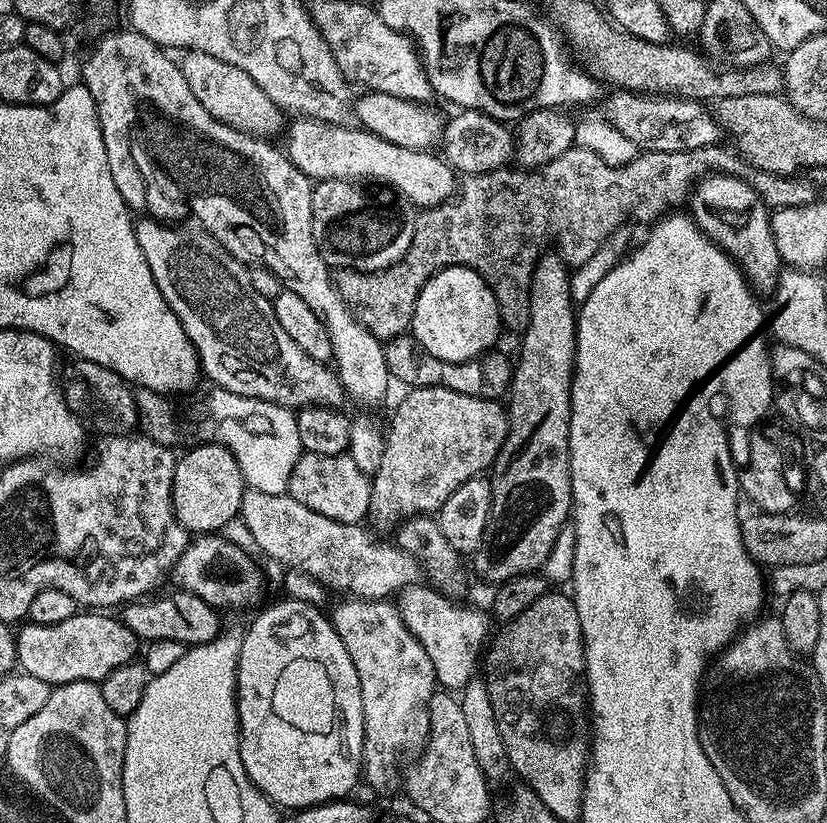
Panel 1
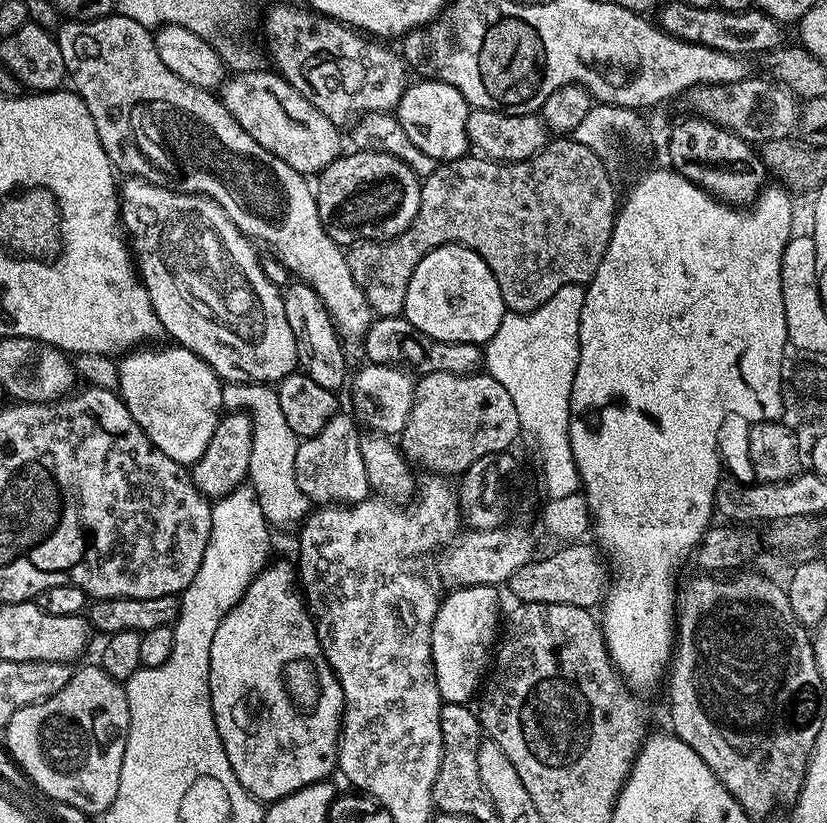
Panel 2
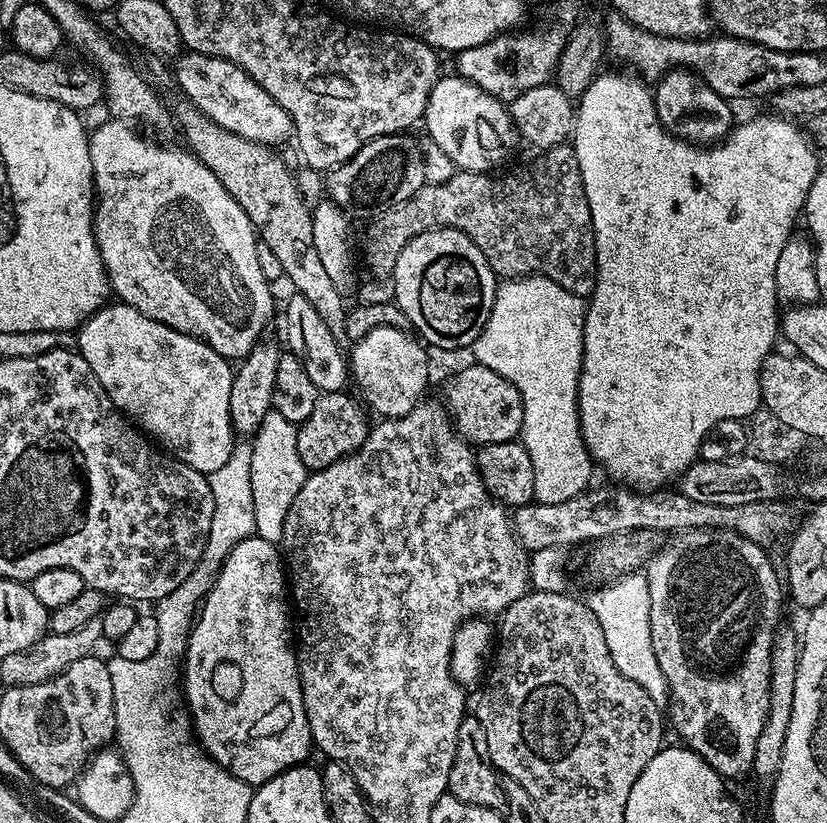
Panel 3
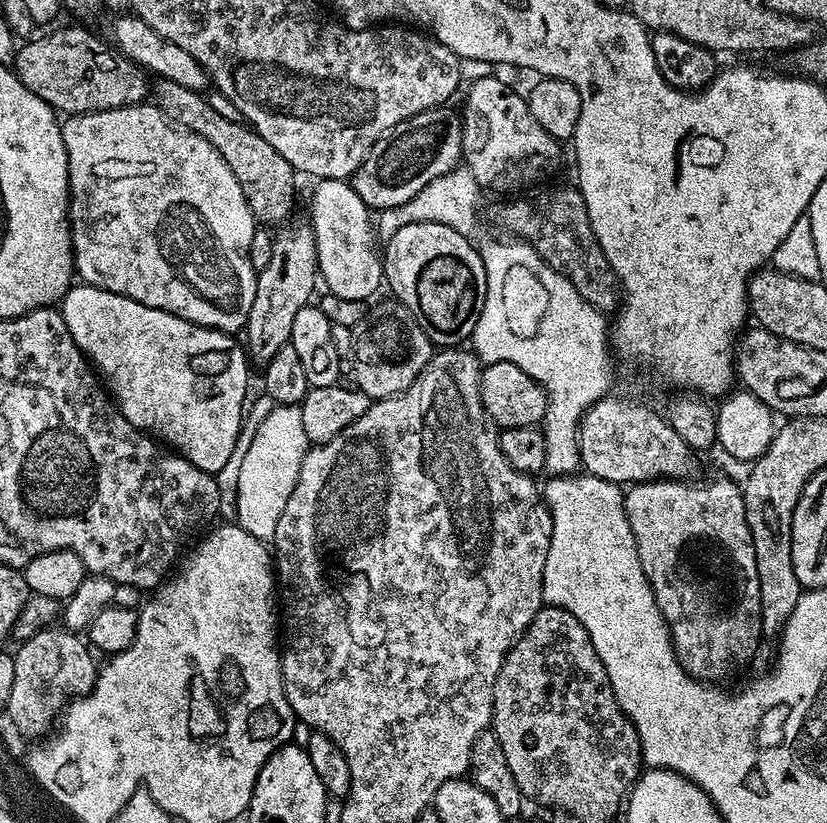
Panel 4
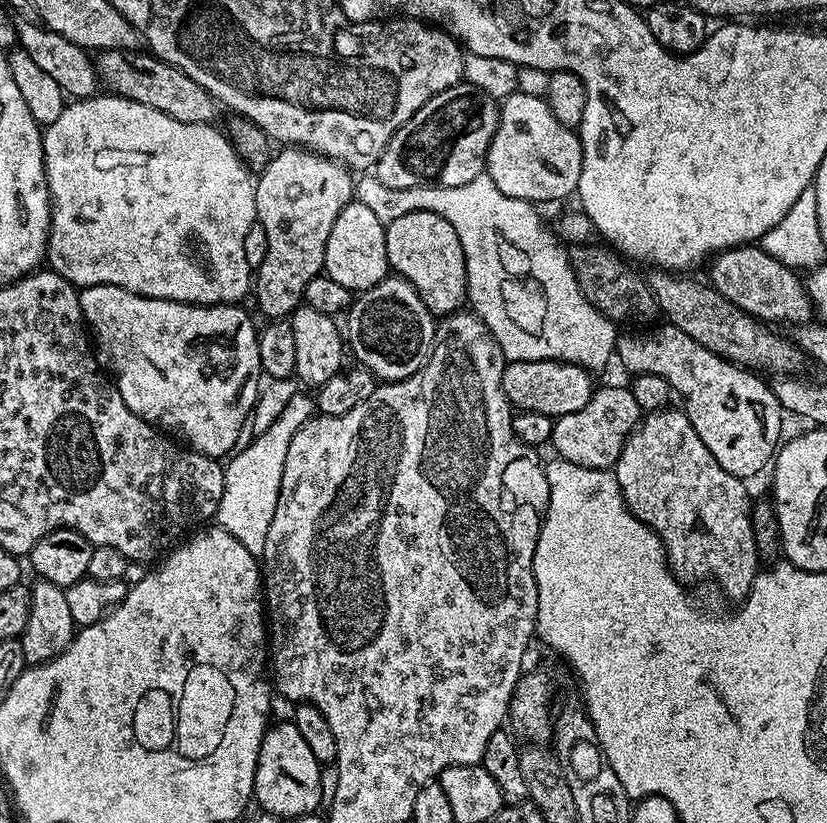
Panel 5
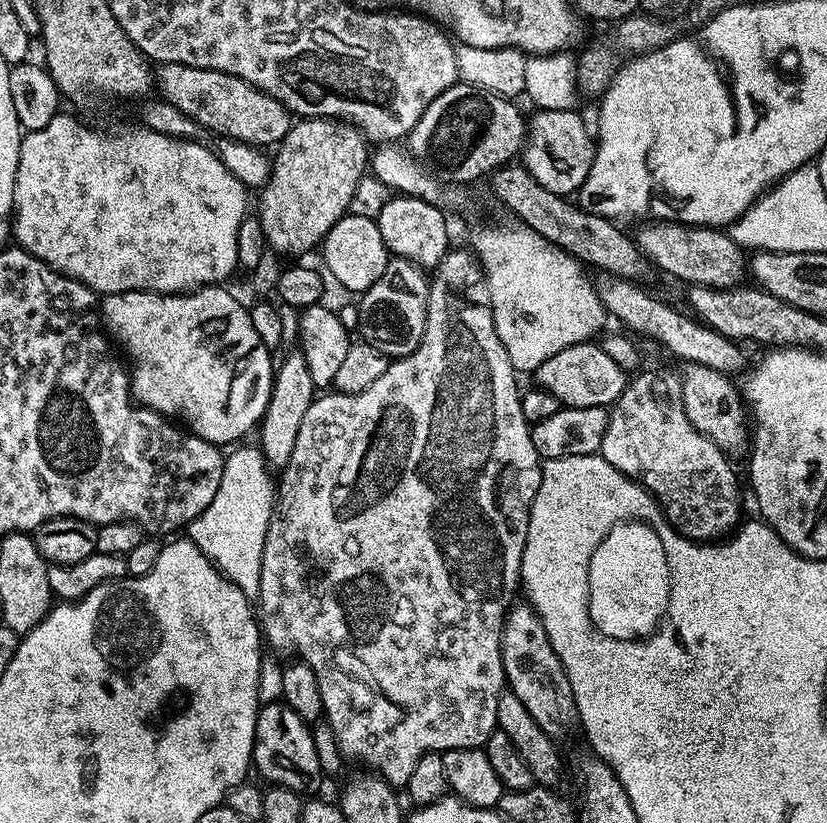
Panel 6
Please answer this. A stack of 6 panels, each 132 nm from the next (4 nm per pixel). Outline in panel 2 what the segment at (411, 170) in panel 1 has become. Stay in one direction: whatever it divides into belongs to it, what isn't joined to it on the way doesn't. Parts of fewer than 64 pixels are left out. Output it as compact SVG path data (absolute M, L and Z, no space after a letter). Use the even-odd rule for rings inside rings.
M272 70L264 71L237 72L229 75L219 89L220 100L226 110L230 110L234 122L238 122L238 126L242 126L242 130L246 130L246 134L250 134L250 138L258 142L258 146L270 150L270 154L282 158L282 162L286 162L294 170L305 174L323 172L326 166L330 166L330 162L334 162L342 154L341 129L332 124L326 114L319 112L301 92L294 90L294 86L290 86L290 82L286 82L283 76Z

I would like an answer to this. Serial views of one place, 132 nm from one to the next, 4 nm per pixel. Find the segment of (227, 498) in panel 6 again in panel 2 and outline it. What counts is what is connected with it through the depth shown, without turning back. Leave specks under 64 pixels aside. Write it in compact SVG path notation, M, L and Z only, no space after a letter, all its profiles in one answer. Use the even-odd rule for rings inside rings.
M228 382L222 387L222 402L228 410L239 410L252 417L254 442L250 450L248 480L255 490L262 514L273 529L288 528L292 523L303 521L310 511L310 501L298 486L294 474L294 458L298 438L286 418L282 415L282 406L278 403L278 394L270 384L255 382Z

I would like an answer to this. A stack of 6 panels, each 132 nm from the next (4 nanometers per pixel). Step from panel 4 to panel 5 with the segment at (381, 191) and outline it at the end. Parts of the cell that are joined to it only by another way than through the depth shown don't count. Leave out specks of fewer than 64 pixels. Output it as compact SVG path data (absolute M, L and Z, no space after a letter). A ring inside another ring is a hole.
M461 82L453 88L434 94L403 124L386 142L386 150L378 158L374 174L383 184L394 190L406 190L414 186L466 186L474 178L485 175L488 163L488 147L498 126L500 109L498 100L472 84Z

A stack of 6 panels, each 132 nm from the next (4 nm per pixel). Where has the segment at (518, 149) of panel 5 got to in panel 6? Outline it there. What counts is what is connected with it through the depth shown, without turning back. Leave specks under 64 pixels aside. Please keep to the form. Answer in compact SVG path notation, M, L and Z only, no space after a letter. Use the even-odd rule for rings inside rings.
M537 111L536 117L526 124L526 139L522 149L522 164L533 178L546 190L565 198L579 193L590 174L590 166L596 157L594 136L588 133L579 111Z

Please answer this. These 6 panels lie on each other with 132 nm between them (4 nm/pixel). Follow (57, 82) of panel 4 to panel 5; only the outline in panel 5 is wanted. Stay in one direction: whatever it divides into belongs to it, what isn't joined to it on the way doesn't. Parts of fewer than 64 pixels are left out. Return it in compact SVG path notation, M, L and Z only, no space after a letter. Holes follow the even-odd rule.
M109 48L101 51L95 57L94 63L100 83L109 93L134 102L142 102L142 106L154 106L154 110L162 110L162 114L178 118L178 122L212 124L215 121L216 108L218 109L215 98L206 90L202 90L202 86L198 86L194 78L157 56L145 54L140 50Z

